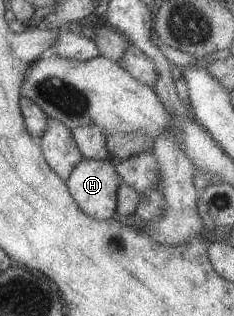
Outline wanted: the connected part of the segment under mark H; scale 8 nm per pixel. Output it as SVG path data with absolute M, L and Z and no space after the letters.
M82 158L70 172L66 187L78 209L92 219L112 218L117 206L116 190L121 179L111 158Z

